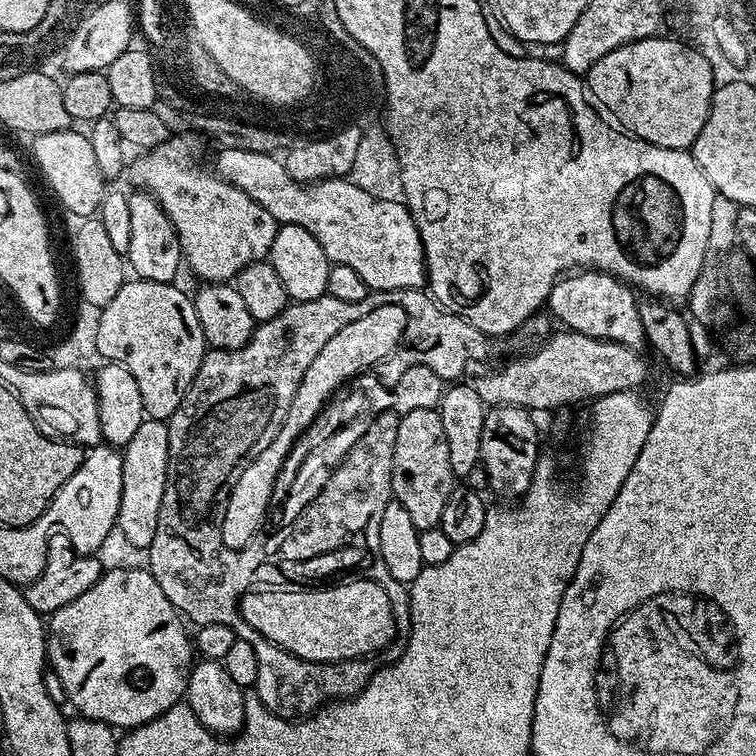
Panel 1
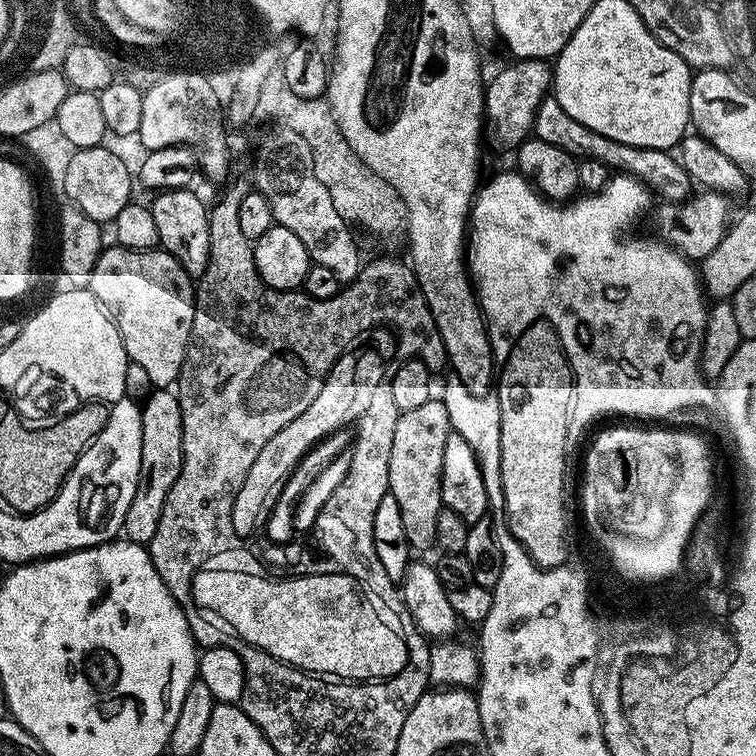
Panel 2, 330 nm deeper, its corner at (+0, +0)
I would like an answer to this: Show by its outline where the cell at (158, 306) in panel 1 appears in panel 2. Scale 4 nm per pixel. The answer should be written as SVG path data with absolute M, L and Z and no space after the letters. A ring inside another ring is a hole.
M119 246L105 247L92 271L90 290L103 308L107 308L122 338L129 361L144 367L153 389L164 390L180 379L182 362L186 358L190 330L194 322L196 298L193 277L186 274L183 266L170 253L163 250L135 252Z

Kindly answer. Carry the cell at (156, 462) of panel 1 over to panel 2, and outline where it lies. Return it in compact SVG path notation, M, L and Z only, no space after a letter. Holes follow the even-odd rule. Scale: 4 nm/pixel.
M156 390L142 404L142 462L140 463L140 481L134 494L134 502L130 502L130 510L126 510L123 535L134 544L147 546L158 530L158 518L162 518L162 506L166 506L166 494L170 494L170 486L178 478L182 470L182 410L175 391Z

